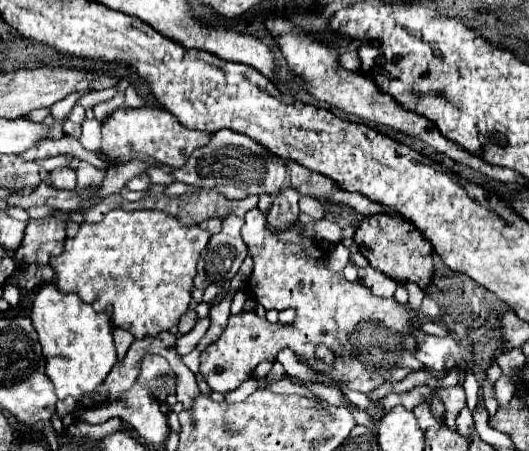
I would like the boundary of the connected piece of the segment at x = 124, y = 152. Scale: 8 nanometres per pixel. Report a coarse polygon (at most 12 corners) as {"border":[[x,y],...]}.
{"border":[[161,107],[115,109],[101,125],[111,165],[145,153],[183,167],[211,133]]}

